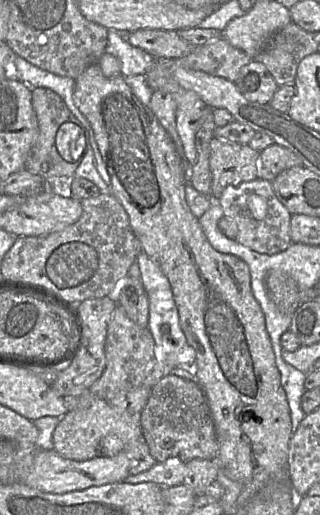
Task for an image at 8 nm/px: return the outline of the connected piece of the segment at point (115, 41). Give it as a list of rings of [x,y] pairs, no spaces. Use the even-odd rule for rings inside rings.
[[[108,30],[105,53],[118,59],[121,64],[122,76],[145,75],[157,59],[142,49],[131,45],[124,35],[115,30]]]

